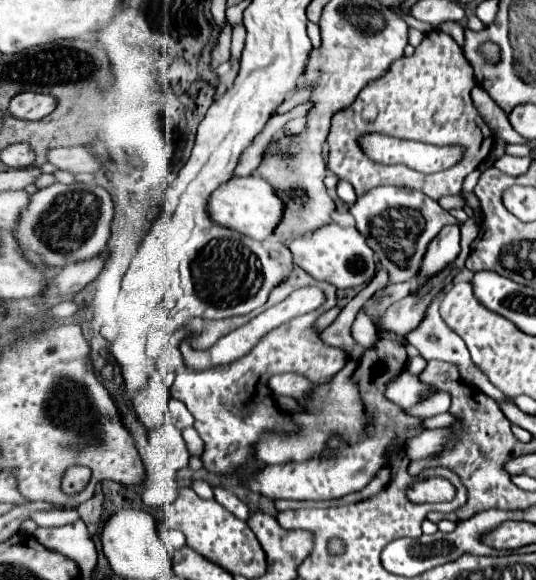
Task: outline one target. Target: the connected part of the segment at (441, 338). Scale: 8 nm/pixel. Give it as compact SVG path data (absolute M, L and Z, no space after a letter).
M434 299L432 307L428 309L428 315L424 317L424 323L420 323L420 327L418 327L416 331L412 331L412 333L406 337L406 341L408 341L410 345L414 345L426 361L438 359L438 361L446 361L446 363L456 365L456 367L460 369L460 377L464 382L478 387L480 391L484 391L484 393L490 395L492 399L498 399L498 401L512 401L512 399L506 397L502 391L498 391L496 387L492 387L492 383L488 381L488 377L486 377L478 367L474 367L466 343L442 321L442 317L440 317L440 313L438 313L438 299Z

